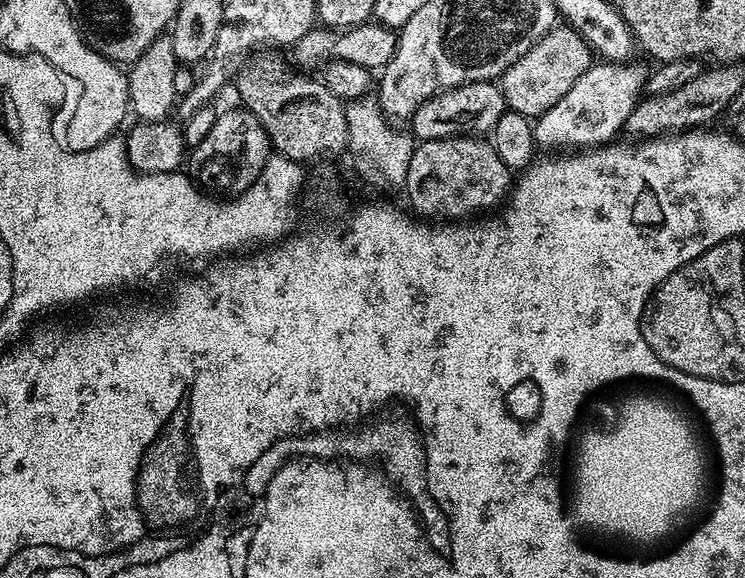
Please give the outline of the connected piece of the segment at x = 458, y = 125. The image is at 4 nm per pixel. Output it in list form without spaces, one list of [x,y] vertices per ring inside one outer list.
[[[490,80],[470,82],[445,92],[439,92],[436,96],[425,100],[422,106],[418,106],[418,110],[411,118],[410,132],[417,141],[488,134],[493,131],[495,124],[502,118],[505,111],[504,95],[499,83]]]

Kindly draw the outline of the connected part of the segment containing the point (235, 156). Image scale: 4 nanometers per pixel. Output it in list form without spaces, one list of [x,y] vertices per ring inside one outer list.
[[[243,106],[235,107],[229,112],[221,111],[210,134],[206,134],[206,138],[190,152],[191,171],[200,187],[220,198],[235,198],[248,189],[262,174],[273,151],[266,130],[256,115]]]

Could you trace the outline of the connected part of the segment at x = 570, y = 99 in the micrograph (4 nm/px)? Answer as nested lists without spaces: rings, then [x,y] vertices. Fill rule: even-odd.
[[[599,61],[593,63],[533,125],[535,143],[556,150],[587,150],[609,143],[625,127],[647,85],[648,72],[637,62]]]

